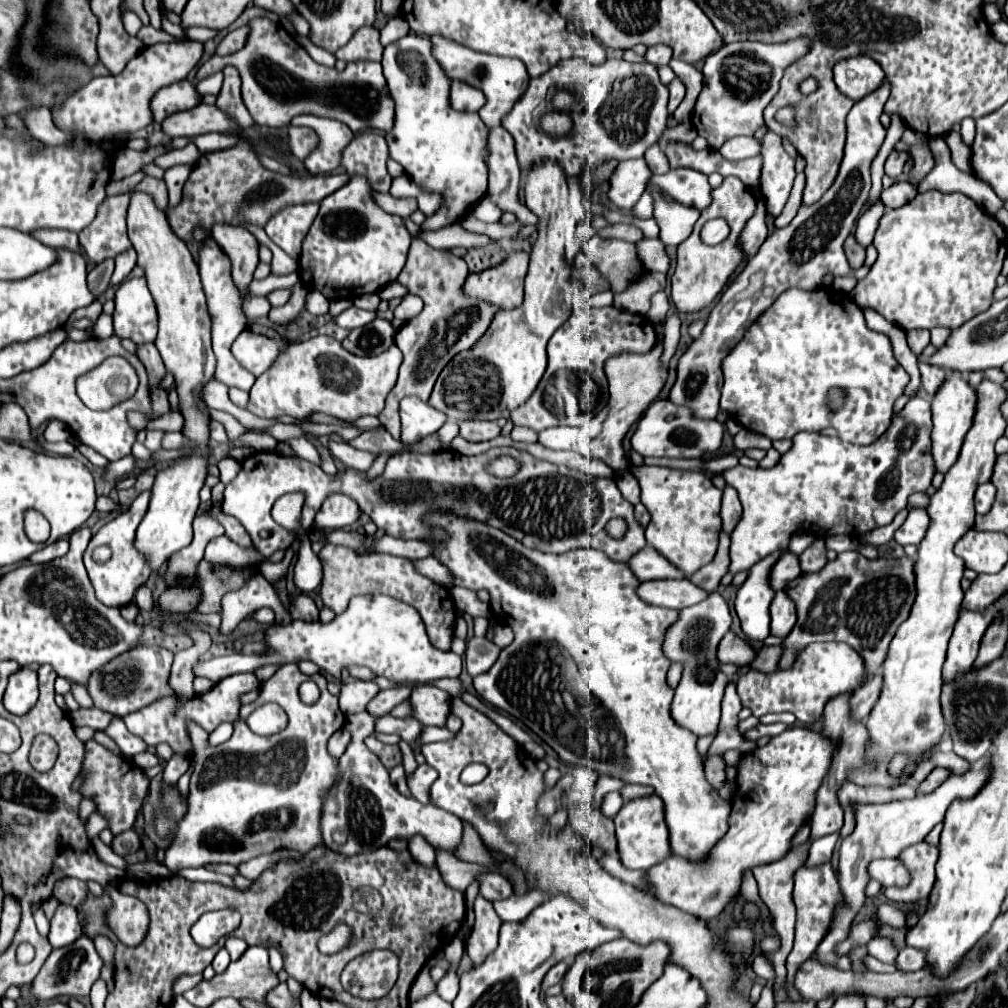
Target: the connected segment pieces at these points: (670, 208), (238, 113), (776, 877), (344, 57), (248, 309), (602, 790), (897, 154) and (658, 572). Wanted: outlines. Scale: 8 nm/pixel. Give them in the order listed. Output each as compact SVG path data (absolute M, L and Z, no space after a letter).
M647 183L647 191L653 197L653 219L661 229L659 239L663 241L663 245L683 243L693 231L693 225L699 219L701 211L679 201L669 201L663 191L653 183Z
M225 67L223 75L225 75L225 81L223 81L223 89L221 89L219 97L217 97L217 107L225 115L229 115L241 127L241 131L245 131L245 129L253 127L255 121L253 121L253 117L249 115L247 107L241 101L241 77L239 77L239 71L235 67Z
M785 857L781 861L773 861L769 865L763 865L761 869L755 869L753 875L759 883L759 895L765 901L765 905L769 907L771 915L773 915L773 925L775 931L781 937L781 949L777 949L775 953L767 953L769 963L773 965L775 971L775 979L773 979L773 993L781 989L781 985L785 983L785 959L793 947L793 929L795 929L795 905L791 899L791 891L793 891L793 877L789 877L789 873L793 873L793 865L797 865L797 857Z
M361 27L353 39L335 53L337 59L351 63L351 61L381 61L383 45L379 43L379 29L375 27Z
M247 297L245 303L243 303L243 311L245 311L247 319L263 317L263 315L269 313L269 309L271 309L271 305L265 297Z
M599 777L597 787L595 787L595 793L593 793L595 805L601 807L601 801L603 801L603 795L605 795L605 793L609 793L609 791L617 791L617 789L623 789L625 785L627 785L625 781L615 779L615 777Z
M893 149L891 155L887 157L887 163L885 163L885 173L893 179L897 179L901 173L903 173L903 167L905 163L911 159L911 155L907 151L897 151Z
M643 547L641 553L635 553L629 559L629 569L639 581L653 581L653 579L675 579L683 577L679 569L675 569L661 553L657 553L653 547Z

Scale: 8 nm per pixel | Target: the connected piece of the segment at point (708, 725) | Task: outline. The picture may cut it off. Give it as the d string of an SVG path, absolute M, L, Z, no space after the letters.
M711 591L707 599L681 611L679 621L669 627L669 633L663 643L665 655L673 663L683 665L683 677L675 689L675 697L671 703L671 717L675 719L677 725L689 729L697 737L713 735L719 725L723 689L729 679L721 671L721 663L717 661L717 645L721 637L729 631L729 627L731 627L729 607L717 591Z

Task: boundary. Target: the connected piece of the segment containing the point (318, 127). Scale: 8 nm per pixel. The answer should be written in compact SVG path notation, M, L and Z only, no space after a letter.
M299 115L295 121L301 121L301 125L311 125L319 135L319 147L305 159L305 167L311 169L313 175L337 171L341 151L353 139L353 131L341 121L317 115Z

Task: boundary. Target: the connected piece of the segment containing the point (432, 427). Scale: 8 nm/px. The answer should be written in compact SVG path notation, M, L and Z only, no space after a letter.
M405 397L401 401L401 441L417 443L423 437L435 433L443 423L445 415L433 409L429 403L417 401L417 397Z

